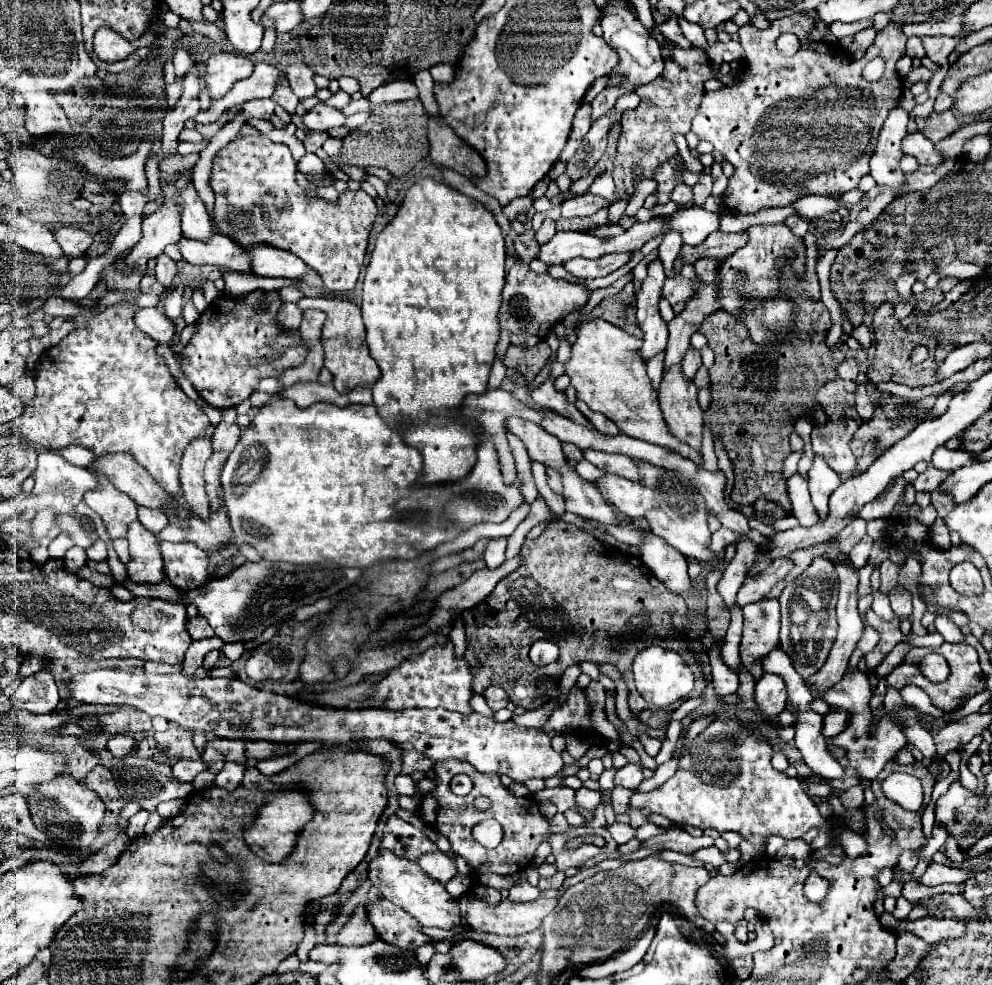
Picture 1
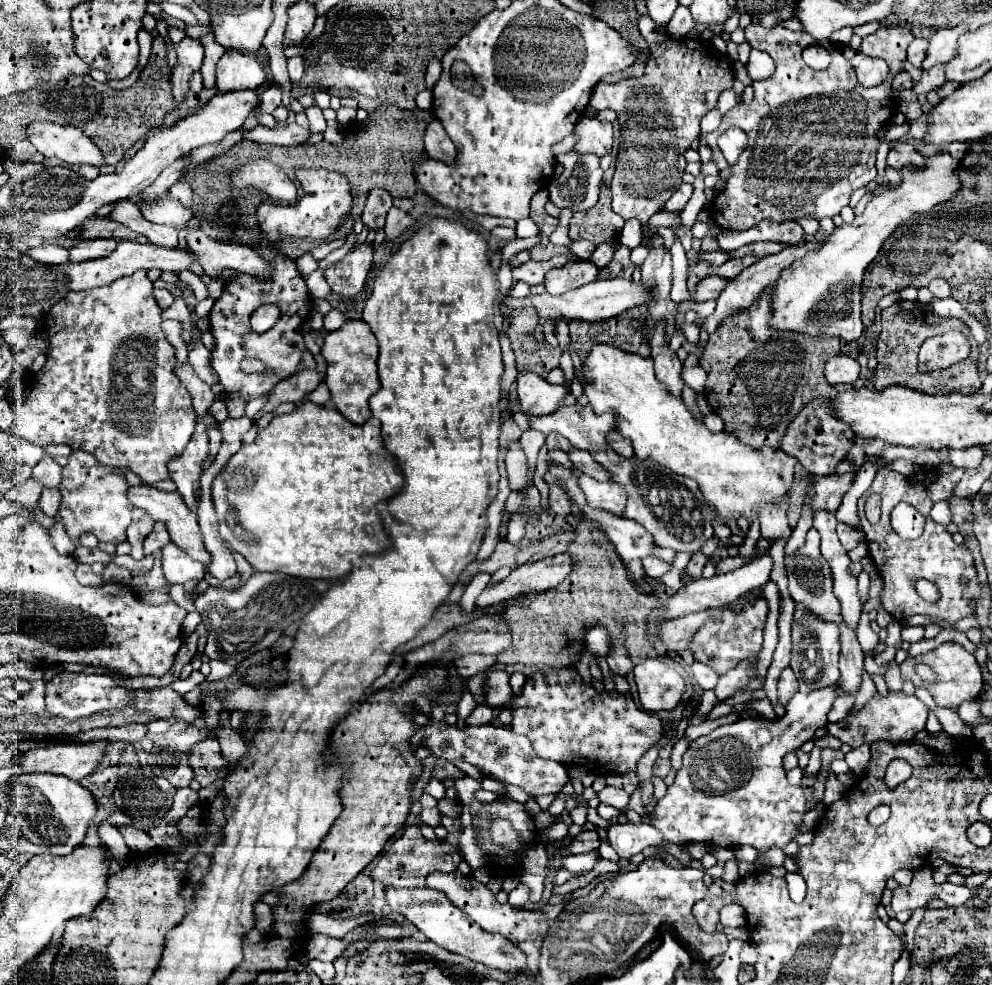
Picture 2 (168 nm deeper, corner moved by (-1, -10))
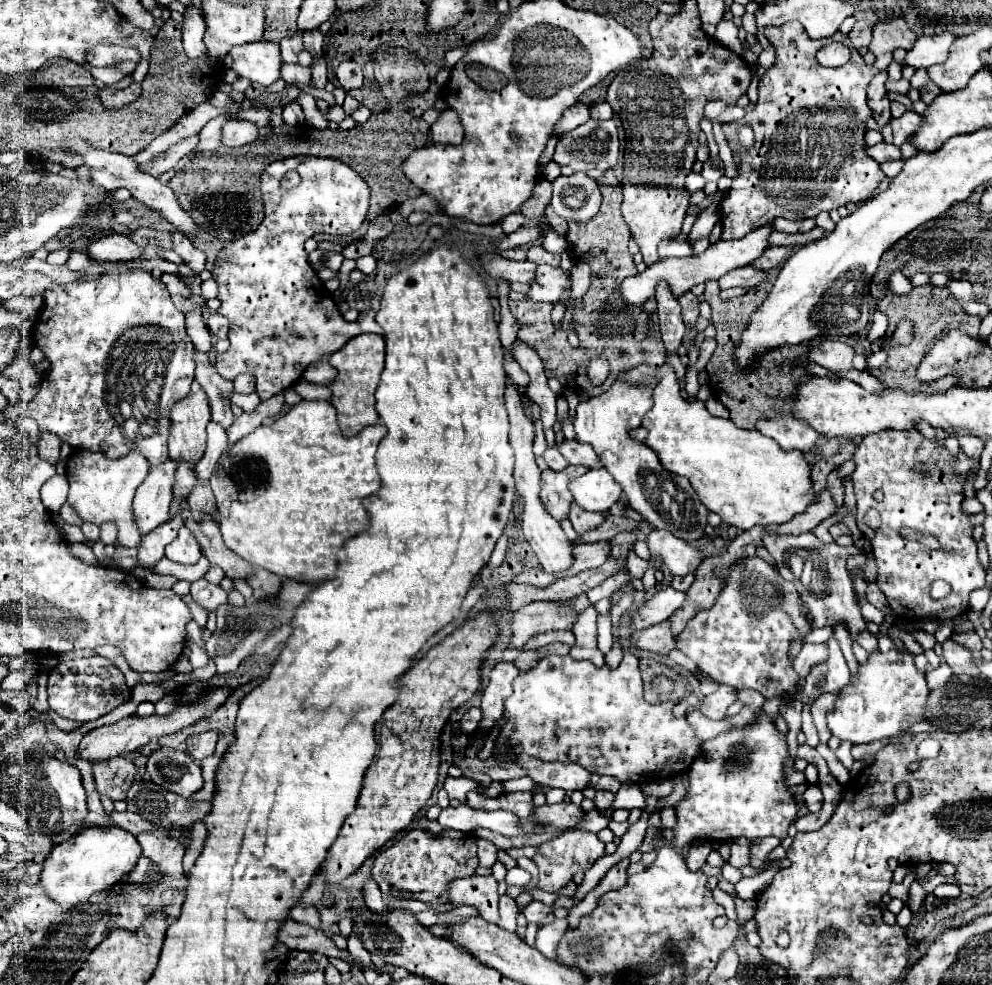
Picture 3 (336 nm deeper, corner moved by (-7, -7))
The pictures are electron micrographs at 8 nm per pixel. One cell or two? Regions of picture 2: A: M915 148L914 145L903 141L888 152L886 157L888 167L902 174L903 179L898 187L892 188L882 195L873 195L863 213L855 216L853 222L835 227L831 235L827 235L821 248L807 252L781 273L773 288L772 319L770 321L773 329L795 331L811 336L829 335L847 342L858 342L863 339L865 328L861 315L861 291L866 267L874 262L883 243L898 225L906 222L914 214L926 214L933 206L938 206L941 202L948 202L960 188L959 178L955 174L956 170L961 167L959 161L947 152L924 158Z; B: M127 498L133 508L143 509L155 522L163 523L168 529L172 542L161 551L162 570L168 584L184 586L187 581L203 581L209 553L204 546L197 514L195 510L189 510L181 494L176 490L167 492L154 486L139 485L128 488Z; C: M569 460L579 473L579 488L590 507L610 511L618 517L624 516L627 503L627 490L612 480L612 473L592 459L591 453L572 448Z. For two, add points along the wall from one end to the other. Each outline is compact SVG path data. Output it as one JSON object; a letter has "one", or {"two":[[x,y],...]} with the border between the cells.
{"A":{"two":[[924,158],[923,166],[918,171],[908,166],[901,173]]},"B":{"two":[[172,542],[193,558],[205,564]]},"C":{"two":[[579,474],[584,473],[602,481],[611,480]]}}

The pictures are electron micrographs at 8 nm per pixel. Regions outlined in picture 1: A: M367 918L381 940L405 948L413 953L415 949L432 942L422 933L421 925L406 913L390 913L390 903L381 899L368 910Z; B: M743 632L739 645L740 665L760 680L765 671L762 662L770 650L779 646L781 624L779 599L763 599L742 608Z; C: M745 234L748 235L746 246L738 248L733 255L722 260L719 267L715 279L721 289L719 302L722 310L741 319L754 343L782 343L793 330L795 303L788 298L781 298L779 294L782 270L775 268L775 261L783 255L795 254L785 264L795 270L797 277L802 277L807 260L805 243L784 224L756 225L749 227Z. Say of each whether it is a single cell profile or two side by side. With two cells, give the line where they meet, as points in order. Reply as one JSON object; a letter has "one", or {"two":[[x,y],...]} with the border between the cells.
{"A":"one","B":"one","C":"one"}

